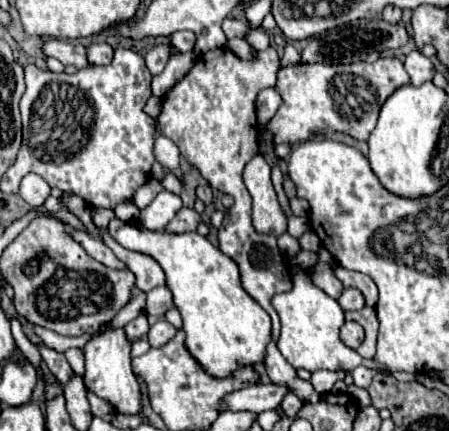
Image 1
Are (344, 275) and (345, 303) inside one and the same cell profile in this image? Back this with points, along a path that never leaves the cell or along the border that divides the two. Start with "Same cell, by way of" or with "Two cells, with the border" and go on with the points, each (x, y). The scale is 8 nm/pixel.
Two cells, with the border (343, 288), (354, 288), (360, 290), (361, 294), (364, 294), (366, 306)

